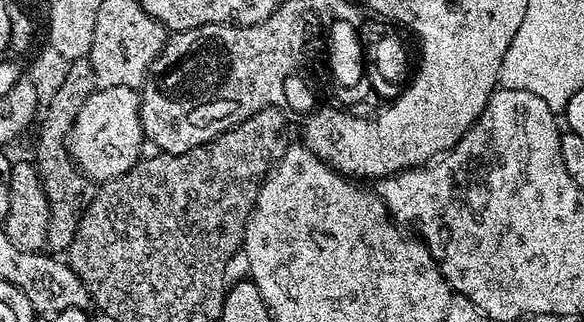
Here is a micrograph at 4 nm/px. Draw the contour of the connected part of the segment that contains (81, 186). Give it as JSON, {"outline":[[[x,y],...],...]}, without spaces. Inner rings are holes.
{"outline":[[[87,58],[69,62],[66,78],[56,93],[45,102],[38,126],[36,149],[32,155],[39,177],[42,179],[43,190],[47,201],[51,204],[51,223],[47,229],[47,248],[54,253],[65,252],[73,241],[74,231],[80,216],[92,202],[95,184],[89,180],[73,163],[68,153],[68,133],[76,122],[78,111],[85,99],[95,92],[96,84],[92,65]]]}

